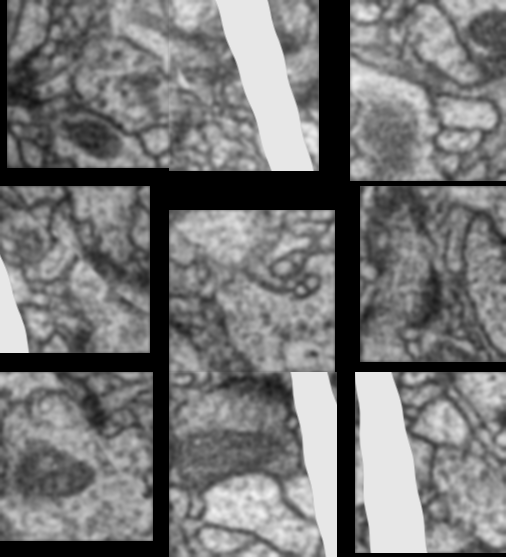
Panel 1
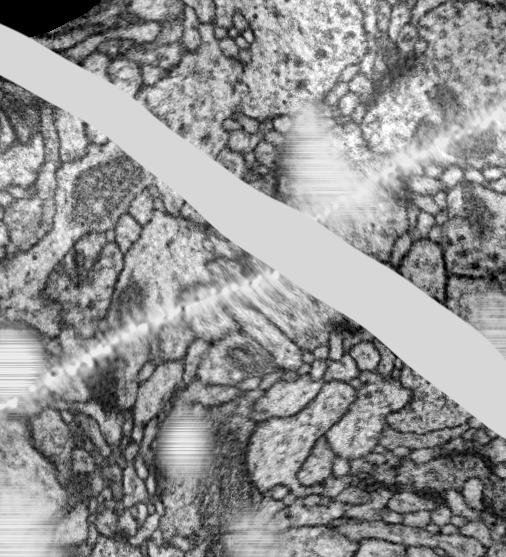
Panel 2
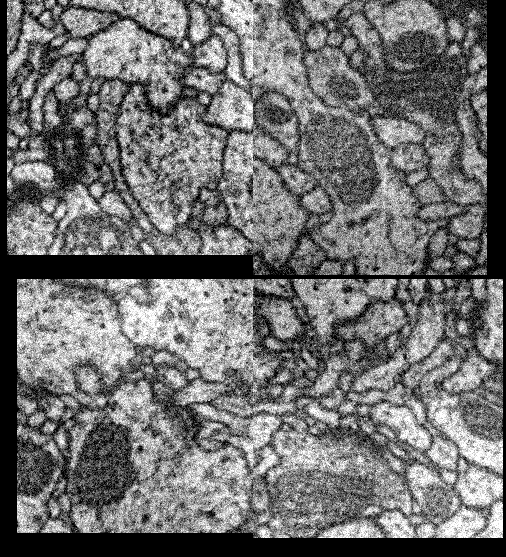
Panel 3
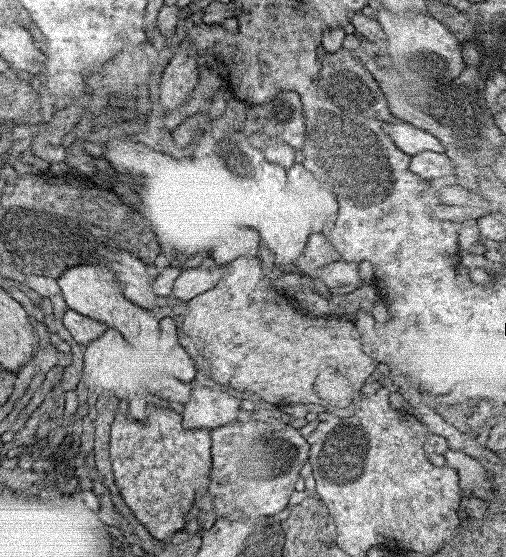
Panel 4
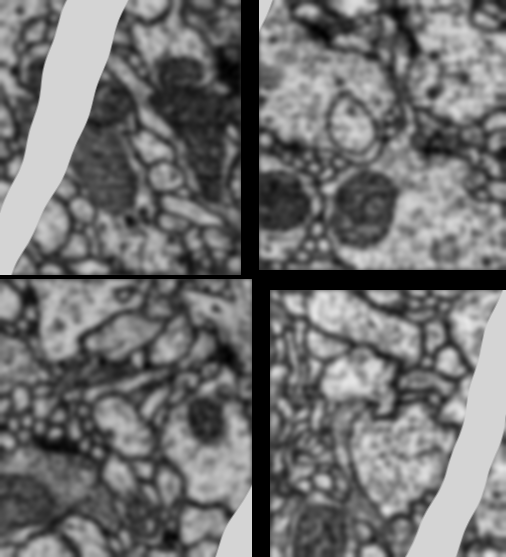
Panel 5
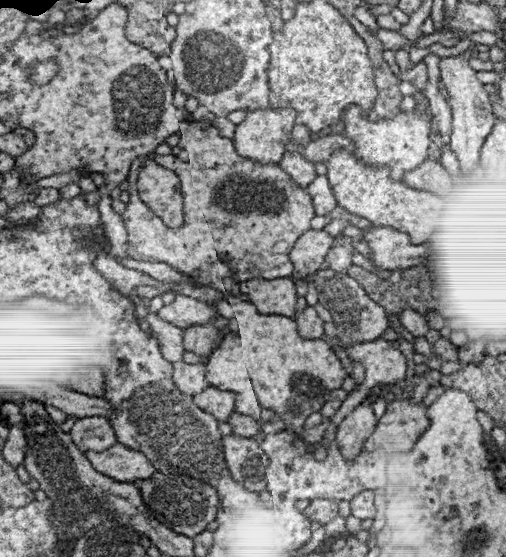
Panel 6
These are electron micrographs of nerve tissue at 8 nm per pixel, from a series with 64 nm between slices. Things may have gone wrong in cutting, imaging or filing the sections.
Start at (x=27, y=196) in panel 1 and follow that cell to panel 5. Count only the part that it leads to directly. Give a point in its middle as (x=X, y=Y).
(x=195, y=526)

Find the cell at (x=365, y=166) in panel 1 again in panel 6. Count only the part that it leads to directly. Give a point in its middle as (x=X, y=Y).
(x=188, y=377)

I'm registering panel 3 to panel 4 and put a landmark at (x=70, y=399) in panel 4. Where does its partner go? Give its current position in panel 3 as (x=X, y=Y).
(x=62, y=91)

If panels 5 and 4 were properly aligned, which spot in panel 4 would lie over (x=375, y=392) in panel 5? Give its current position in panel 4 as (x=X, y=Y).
(x=125, y=388)

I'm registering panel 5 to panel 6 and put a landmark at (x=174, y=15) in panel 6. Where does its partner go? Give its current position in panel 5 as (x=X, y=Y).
(x=309, y=251)

